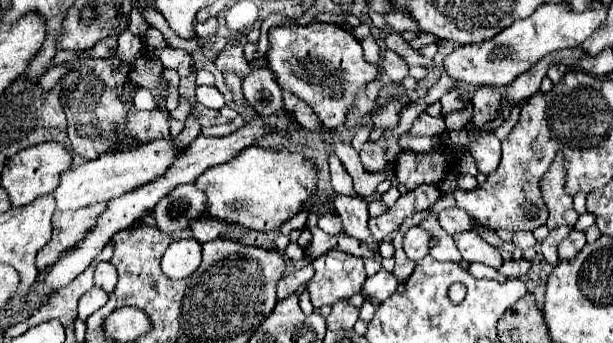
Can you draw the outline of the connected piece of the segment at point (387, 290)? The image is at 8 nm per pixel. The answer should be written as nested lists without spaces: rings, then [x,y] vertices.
[[[380,269],[376,275],[368,277],[366,283],[362,285],[364,301],[384,303],[396,291],[396,285],[398,285],[396,277],[392,273],[388,273],[386,269]]]

